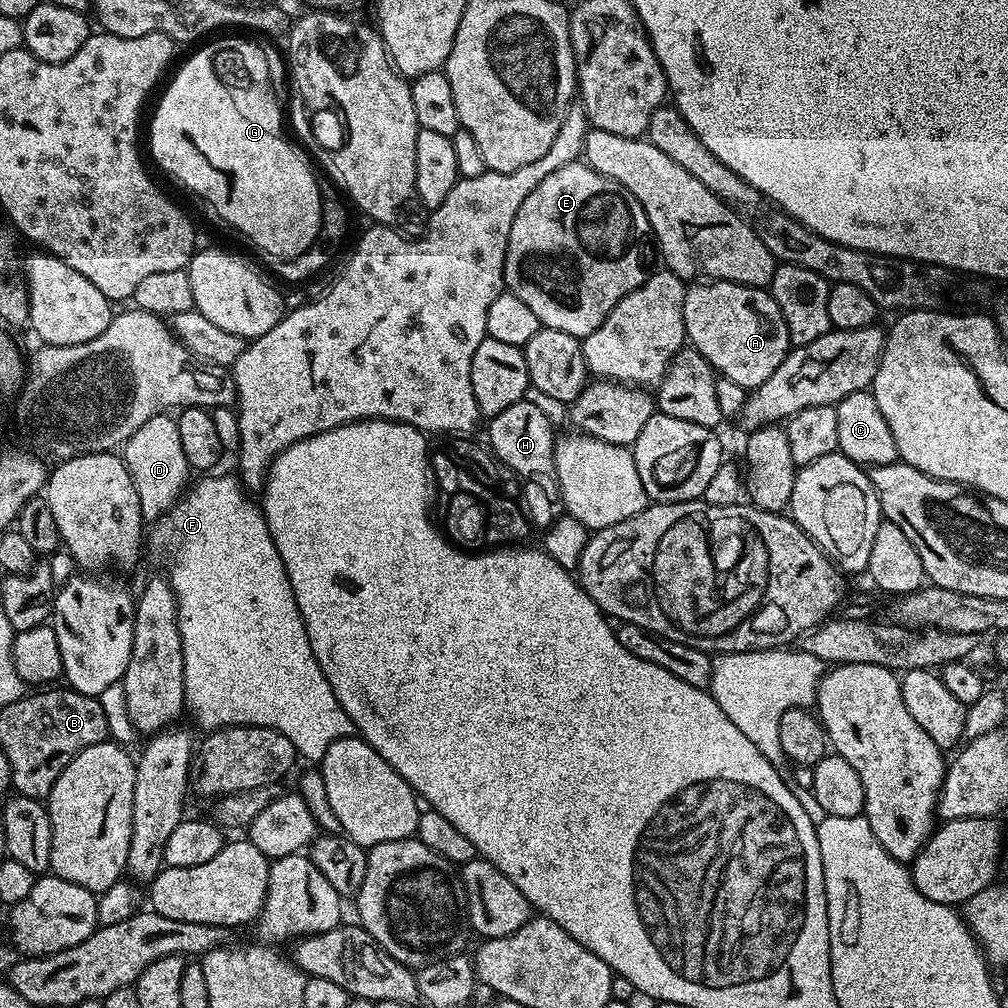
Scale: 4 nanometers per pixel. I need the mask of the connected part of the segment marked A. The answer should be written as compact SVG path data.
M725 280L696 282L685 291L684 335L687 343L697 348L719 375L731 378L738 386L749 390L762 386L762 382L782 366L790 351L786 318L782 318L782 310L778 310L778 302L774 302L771 291Z

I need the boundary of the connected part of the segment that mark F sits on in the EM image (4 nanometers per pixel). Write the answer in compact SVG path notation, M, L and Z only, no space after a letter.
M204 474L201 475L200 481L196 485L189 487L187 491L183 493L167 512L164 513L158 520L155 521L154 527L151 529L150 540L157 544L162 551L168 555L168 573L166 573L166 579L169 584L172 585L174 594L176 595L176 613L178 614L178 630L180 631L180 637L182 638L182 666L184 667L184 703L186 705L187 715L192 715L196 719L196 724L203 730L215 730L217 728L233 728L234 726L262 726L263 728L269 728L270 730L278 730L278 734L286 734L286 738L290 738L290 742L296 747L297 753L301 757L304 756L310 760L308 762L318 762L326 754L326 750L330 750L330 746L334 742L338 742L338 738L346 738L353 735L354 729L352 726L352 720L346 714L346 710L342 710L342 706L338 706L338 698L334 698L334 690L330 690L330 682L326 682L326 674L322 674L322 666L318 666L318 658L314 658L314 650L310 650L310 638L306 634L306 626L304 625L304 619L302 614L298 610L298 602L294 598L294 590L290 586L290 578L286 574L286 566L282 566L282 558L278 554L278 546L274 546L274 538L270 534L268 524L264 520L263 511L251 500L249 493L246 491L243 484L235 475L232 476L216 476L217 474Z

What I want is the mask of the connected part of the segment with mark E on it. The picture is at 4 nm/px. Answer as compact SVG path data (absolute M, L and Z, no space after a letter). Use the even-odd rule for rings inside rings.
M577 162L554 170L554 174L546 174L546 178L542 178L542 182L538 182L538 186L534 186L534 190L530 190L530 198L526 198L522 202L522 206L518 206L518 214L514 214L514 226L510 226L510 242L506 246L504 283L507 291L522 298L522 302L526 302L526 306L530 306L530 310L537 316L541 326L562 330L571 336L583 338L594 330L598 330L598 326L602 326L602 322L610 314L610 310L614 310L617 302L638 286L642 286L642 282L648 280L657 264L658 249L652 235L652 227L646 218L646 210L642 210L638 198L634 198L634 194L630 194L630 190L626 190L626 186L614 182L614 178L606 178L602 174L598 174L586 162Z

